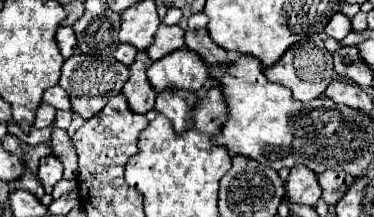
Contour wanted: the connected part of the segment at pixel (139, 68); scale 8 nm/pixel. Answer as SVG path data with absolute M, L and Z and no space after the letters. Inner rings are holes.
M144 52L136 54L134 64L130 66L130 80L124 84L122 94L128 100L130 110L138 112L138 114L146 114L154 108L154 100L156 100L156 92L152 90L148 78L146 78L146 70L148 70L148 62L152 62Z

